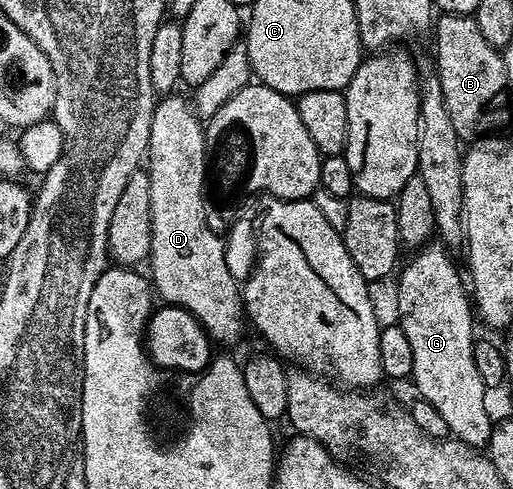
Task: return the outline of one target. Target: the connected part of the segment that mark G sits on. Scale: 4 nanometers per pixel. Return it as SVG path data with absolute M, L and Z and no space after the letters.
M433 240L417 249L416 254L412 258L412 262L408 262L399 271L400 283L396 286L396 310L400 313L400 318L398 318L398 324L402 328L402 332L406 332L406 336L410 340L410 349L414 351L414 368L412 369L411 381L416 382L416 390L421 399L430 404L434 404L434 408L438 408L438 412L443 418L446 419L446 424L448 425L448 432L451 437L455 438L457 442L464 442L467 446L473 448L484 448L487 447L488 437L492 431L494 425L493 419L488 419L488 402L484 399L484 394L486 394L486 388L482 384L482 376L478 376L478 368L474 364L474 333L472 334L472 318L474 319L474 306L470 301L469 291L466 289L465 279L462 277L460 279L460 274L456 271L456 266L452 263L452 258L450 255L449 247L447 245L441 244L439 241Z

